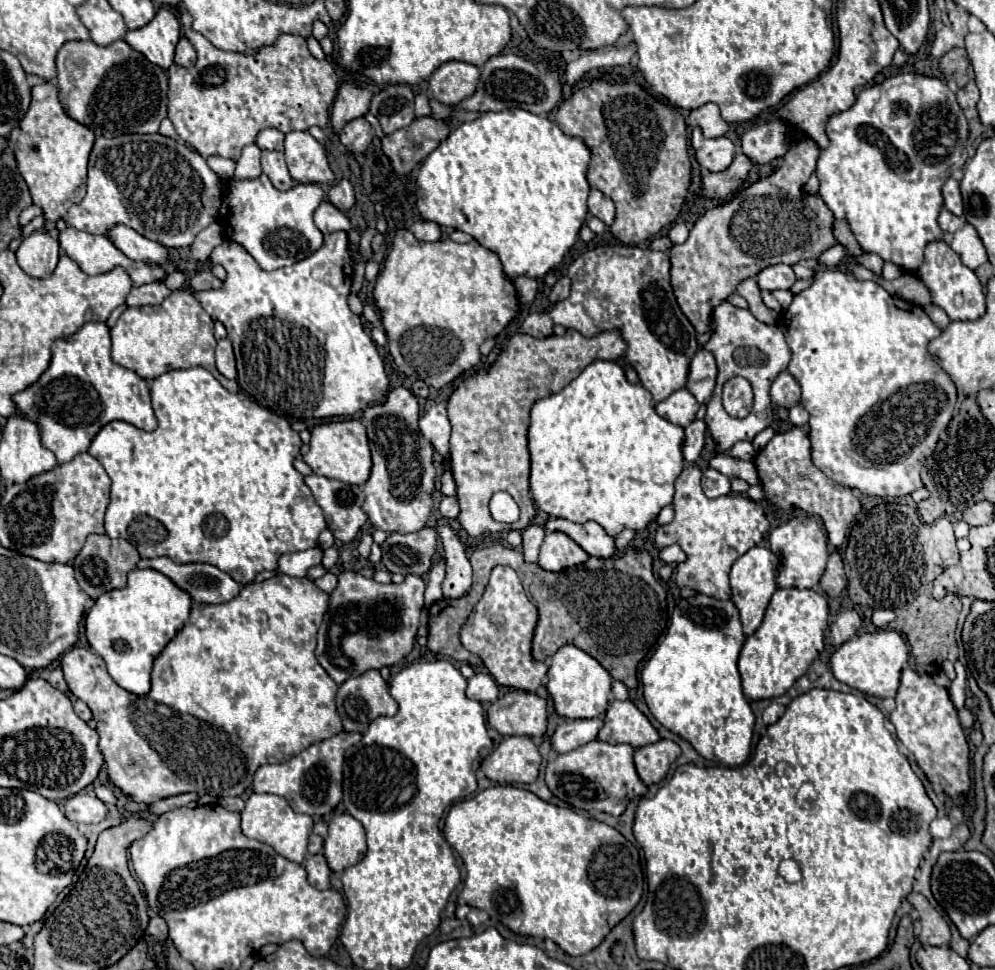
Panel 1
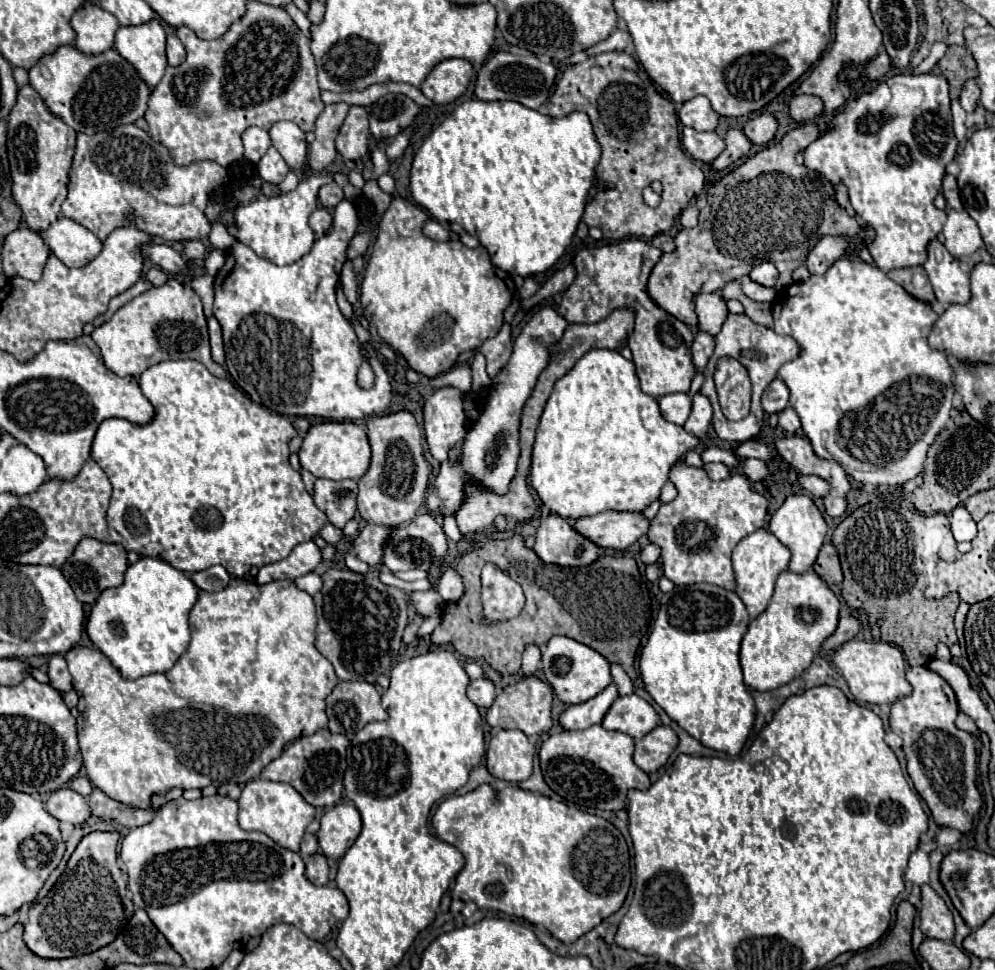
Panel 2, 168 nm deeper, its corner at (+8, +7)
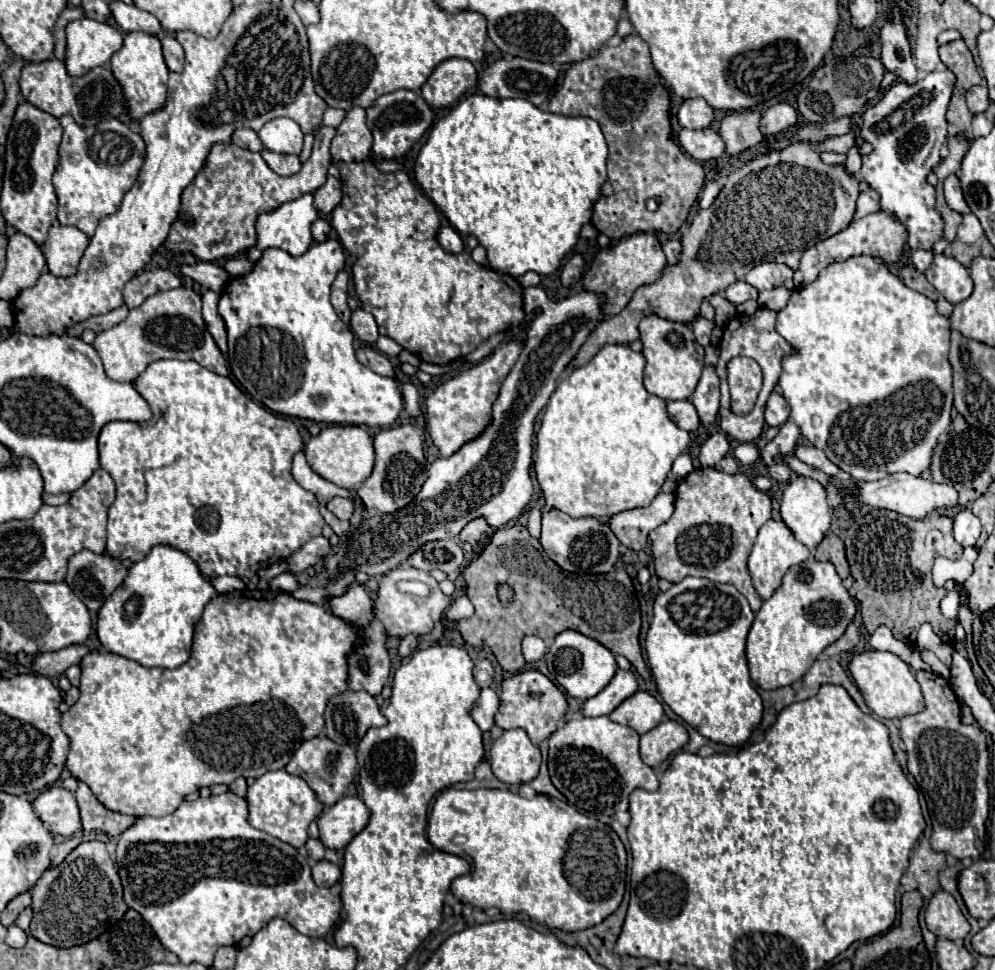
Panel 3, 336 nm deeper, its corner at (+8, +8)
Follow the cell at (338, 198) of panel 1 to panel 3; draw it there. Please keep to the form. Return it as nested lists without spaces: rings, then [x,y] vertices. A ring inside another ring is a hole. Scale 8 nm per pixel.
[[[328,176],[326,184],[314,192],[314,206],[322,216],[328,216],[342,200],[342,184],[338,178]]]

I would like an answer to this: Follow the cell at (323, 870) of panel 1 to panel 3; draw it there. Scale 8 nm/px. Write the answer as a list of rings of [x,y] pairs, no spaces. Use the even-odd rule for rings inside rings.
[[[320,860],[320,862],[312,868],[312,878],[314,878],[314,882],[316,882],[318,886],[330,888],[330,886],[334,886],[334,884],[342,878],[342,870],[340,870],[336,864],[328,862],[328,860]]]

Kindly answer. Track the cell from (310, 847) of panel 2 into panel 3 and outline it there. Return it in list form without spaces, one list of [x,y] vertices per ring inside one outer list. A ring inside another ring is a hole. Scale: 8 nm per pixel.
[[[308,840],[308,842],[306,842],[306,850],[308,850],[308,856],[318,862],[318,860],[324,858],[326,846],[324,846],[320,840]]]

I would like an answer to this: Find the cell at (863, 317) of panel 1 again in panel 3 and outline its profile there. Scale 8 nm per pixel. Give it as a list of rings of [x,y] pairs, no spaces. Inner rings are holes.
[[[854,256],[844,262],[830,264],[820,272],[820,276],[812,284],[794,290],[788,306],[778,312],[776,332],[794,350],[794,354],[782,360],[782,376],[780,376],[782,396],[790,404],[790,420],[796,422],[802,436],[806,436],[812,442],[812,446],[822,450],[838,468],[848,472],[858,482],[880,480],[896,472],[908,472],[912,476],[920,476],[930,466],[932,450],[938,444],[938,436],[950,426],[950,410],[952,410],[952,366],[948,362],[950,322],[936,312],[936,304],[930,298],[910,290],[896,274],[888,270],[888,266],[882,260],[872,256]]]

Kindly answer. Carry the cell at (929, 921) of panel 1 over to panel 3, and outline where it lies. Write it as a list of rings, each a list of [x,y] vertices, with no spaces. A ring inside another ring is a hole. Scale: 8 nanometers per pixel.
[[[940,890],[936,892],[928,906],[926,906],[926,926],[930,932],[934,932],[938,938],[948,940],[964,940],[970,932],[970,924],[966,916],[962,914],[958,902],[952,894]]]

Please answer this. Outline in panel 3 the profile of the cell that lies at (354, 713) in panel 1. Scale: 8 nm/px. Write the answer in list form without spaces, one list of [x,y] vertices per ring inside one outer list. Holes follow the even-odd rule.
[[[346,690],[332,696],[326,706],[326,736],[336,744],[348,744],[352,748],[364,738],[370,728],[380,728],[388,720],[380,714],[374,696],[360,690]]]

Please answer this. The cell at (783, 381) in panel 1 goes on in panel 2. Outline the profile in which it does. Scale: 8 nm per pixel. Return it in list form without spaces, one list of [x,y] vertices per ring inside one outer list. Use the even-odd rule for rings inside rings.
[[[774,379],[762,395],[762,407],[766,413],[780,413],[788,407],[788,387],[782,379]]]

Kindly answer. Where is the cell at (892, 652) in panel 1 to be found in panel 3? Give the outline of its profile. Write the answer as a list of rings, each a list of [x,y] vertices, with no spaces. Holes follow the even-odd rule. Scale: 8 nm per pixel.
[[[868,650],[862,654],[856,654],[850,662],[850,672],[856,680],[856,686],[860,688],[866,704],[870,710],[874,710],[880,718],[904,718],[908,714],[918,714],[924,710],[924,698],[920,692],[920,686],[916,682],[914,672],[910,666],[906,666],[904,660],[900,660],[892,652],[876,652]]]

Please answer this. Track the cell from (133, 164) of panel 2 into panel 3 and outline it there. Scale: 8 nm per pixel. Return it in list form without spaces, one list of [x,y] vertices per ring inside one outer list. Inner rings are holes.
[[[72,116],[60,118],[62,142],[58,166],[52,178],[58,196],[58,222],[94,236],[98,222],[118,212],[124,194],[138,178],[144,160],[144,140],[120,120],[106,120],[96,126],[80,126]]]

